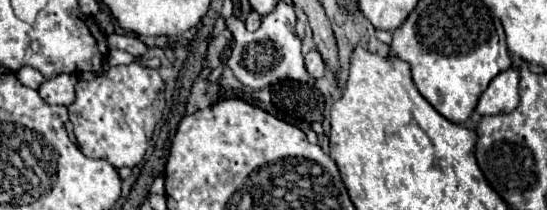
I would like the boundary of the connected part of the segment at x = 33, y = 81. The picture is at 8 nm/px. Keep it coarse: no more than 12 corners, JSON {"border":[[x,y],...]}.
{"border":[[23,67],[17,77],[27,87],[37,87],[45,81],[37,69]]}

